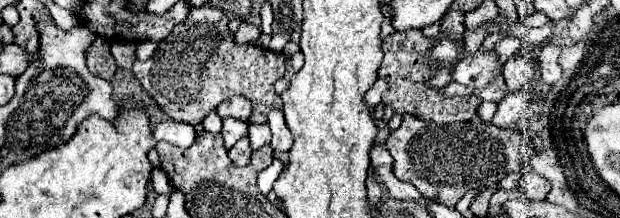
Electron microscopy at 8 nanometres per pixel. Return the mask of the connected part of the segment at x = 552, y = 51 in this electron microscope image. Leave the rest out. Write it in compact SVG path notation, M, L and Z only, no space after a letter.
M544 45L540 55L538 55L538 63L540 63L540 75L544 83L552 85L552 65L560 65L560 47L556 45Z

